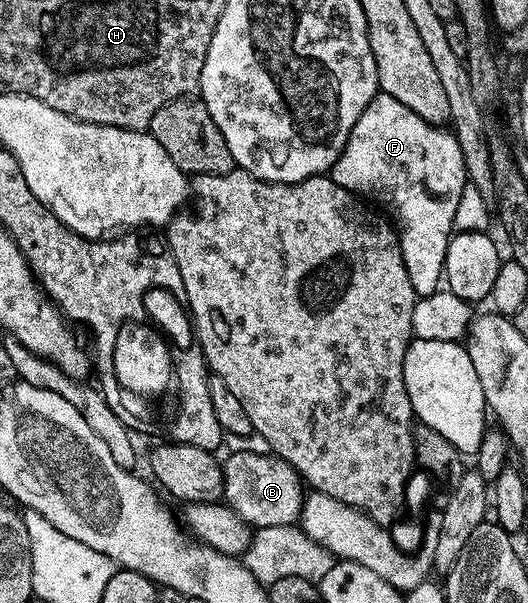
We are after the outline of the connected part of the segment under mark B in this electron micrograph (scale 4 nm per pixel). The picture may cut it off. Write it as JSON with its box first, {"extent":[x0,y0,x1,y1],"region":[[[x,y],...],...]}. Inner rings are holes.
{"extent":[221,452,303,529],"region":[[[233,452],[223,460],[221,474],[224,503],[254,529],[293,524],[300,517],[303,481],[296,470],[277,456],[264,452]]]}

